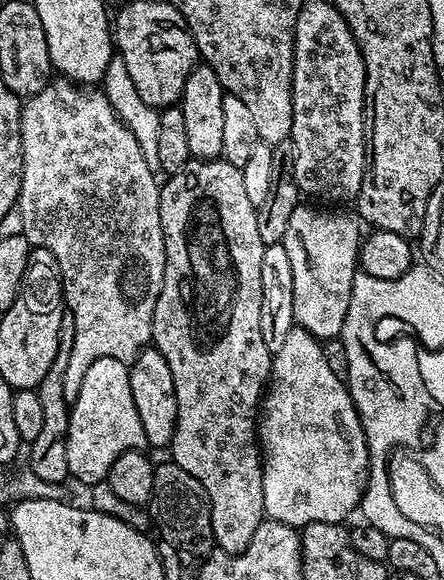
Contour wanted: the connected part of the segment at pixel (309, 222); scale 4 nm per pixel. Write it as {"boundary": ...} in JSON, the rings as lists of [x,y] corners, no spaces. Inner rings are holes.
{"boundary":[[[299,206],[291,214],[291,222],[287,222],[287,234],[284,238],[284,246],[287,250],[287,259],[291,262],[291,278],[293,279],[293,318],[296,327],[307,330],[312,334],[316,340],[322,342],[328,342],[329,339],[340,337],[343,330],[343,322],[347,318],[347,306],[351,302],[351,290],[353,289],[353,277],[357,275],[359,271],[359,253],[361,251],[361,242],[363,239],[363,231],[361,232],[362,225],[359,223],[356,215],[350,214],[348,216],[345,212],[328,212],[328,207],[317,206],[321,208],[305,208],[305,206]]]}

